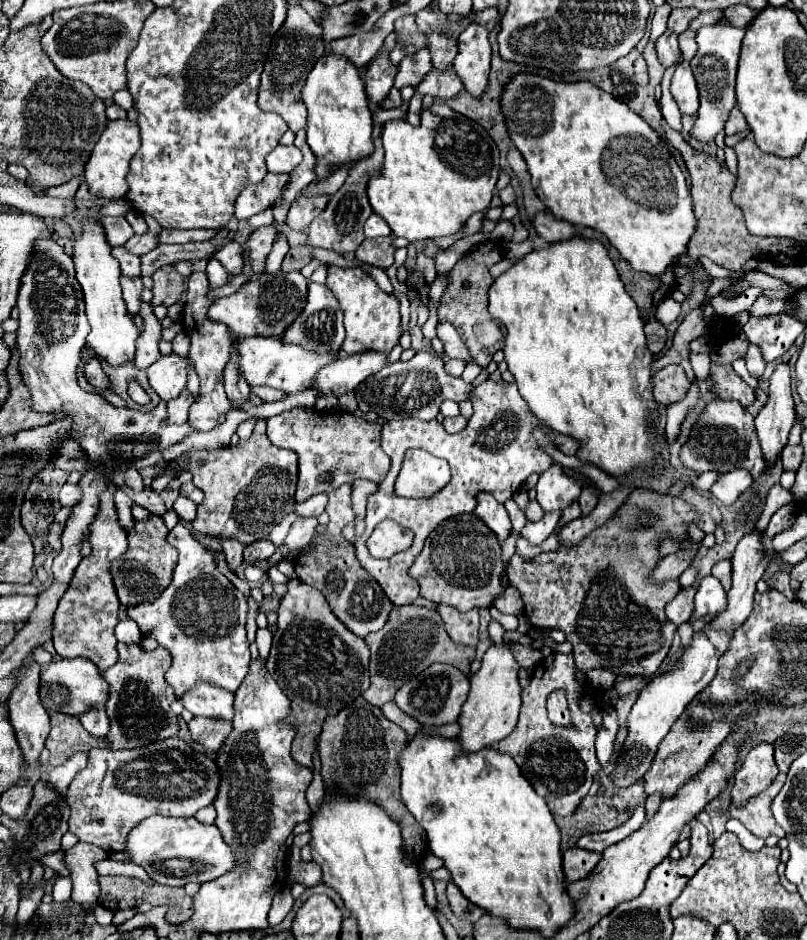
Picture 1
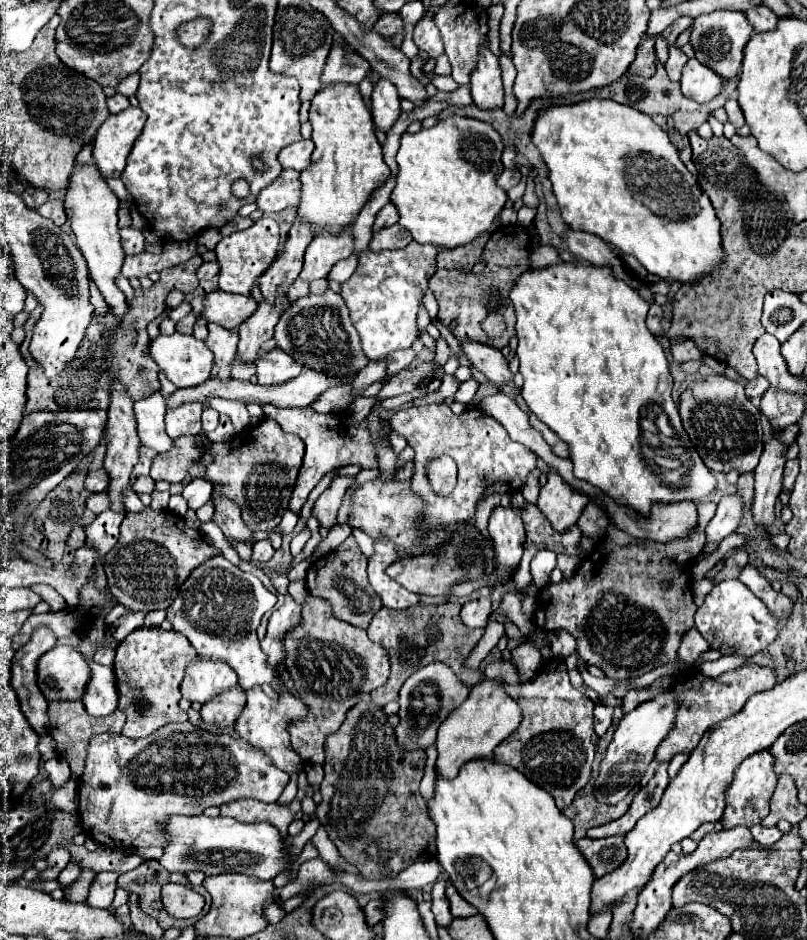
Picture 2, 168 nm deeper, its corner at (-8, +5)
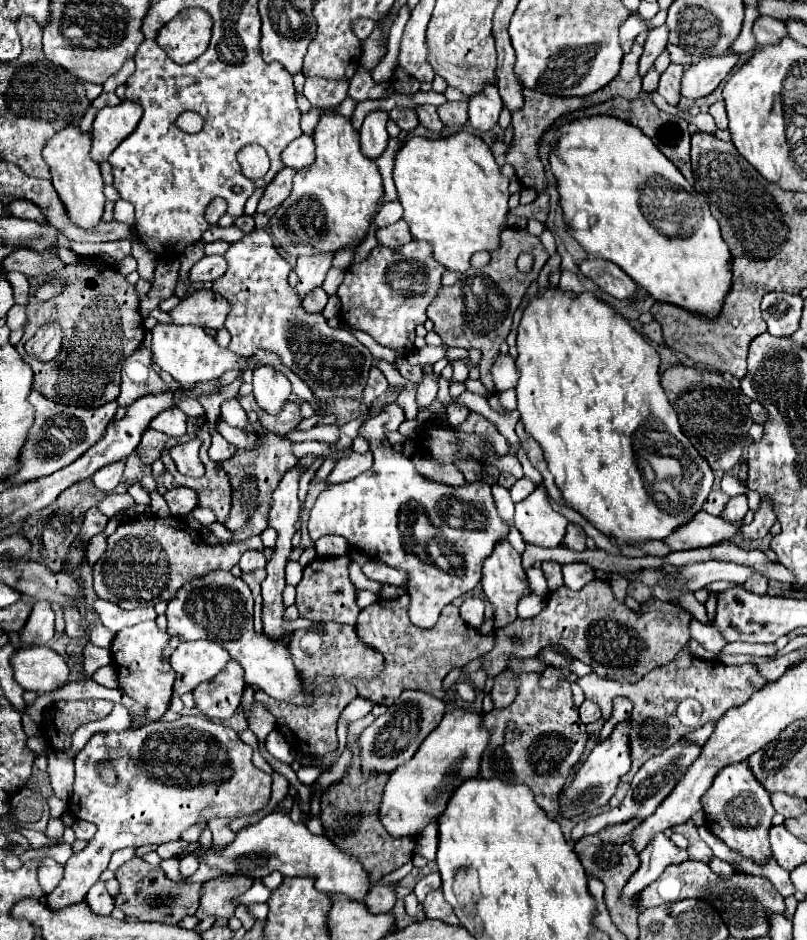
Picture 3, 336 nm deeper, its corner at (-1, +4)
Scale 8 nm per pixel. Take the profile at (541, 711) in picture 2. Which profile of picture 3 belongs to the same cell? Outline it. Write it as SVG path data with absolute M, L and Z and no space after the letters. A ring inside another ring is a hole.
M514 672L514 674L518 674L518 694L516 694L514 702L508 708L492 710L482 716L482 726L490 732L490 742L482 754L480 776L486 780L498 778L506 784L508 782L526 784L534 792L536 804L546 814L554 814L558 808L558 794L562 792L562 788L572 772L572 766L582 756L582 750L588 740L588 732L586 732L586 726L582 724L582 720L578 718L578 708L572 702L572 692L570 692L568 682L560 682L560 688L550 692L550 690L540 688L540 684L538 684L540 674L536 674L536 672Z

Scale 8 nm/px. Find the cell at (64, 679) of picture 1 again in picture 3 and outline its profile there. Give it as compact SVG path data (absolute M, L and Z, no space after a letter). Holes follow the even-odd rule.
M22 646L10 658L14 680L24 688L38 694L58 690L68 680L66 660L48 646Z

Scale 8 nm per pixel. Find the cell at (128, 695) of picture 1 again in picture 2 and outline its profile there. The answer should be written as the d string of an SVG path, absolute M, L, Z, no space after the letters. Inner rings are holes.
M139 627L131 631L119 645L115 655L115 679L119 709L127 715L123 725L125 737L147 737L167 723L185 723L187 713L179 707L179 685L185 669L195 661L197 653L189 641L177 631L163 631L159 627Z

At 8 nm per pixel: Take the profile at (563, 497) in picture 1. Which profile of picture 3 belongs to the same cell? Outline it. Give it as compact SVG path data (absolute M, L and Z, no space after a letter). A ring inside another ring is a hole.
M536 488L528 498L516 504L514 526L520 530L526 544L558 548L562 544L568 520L554 512L544 490Z

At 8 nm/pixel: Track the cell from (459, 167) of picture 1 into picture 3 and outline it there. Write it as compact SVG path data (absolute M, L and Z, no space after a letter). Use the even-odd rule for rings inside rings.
M458 132L448 138L428 140L410 138L394 160L394 184L398 190L398 200L404 208L404 220L410 224L410 232L416 240L426 240L434 246L434 258L454 272L466 272L470 268L470 258L480 252L492 252L500 246L500 232L506 228L510 180L500 174L490 148L468 132Z

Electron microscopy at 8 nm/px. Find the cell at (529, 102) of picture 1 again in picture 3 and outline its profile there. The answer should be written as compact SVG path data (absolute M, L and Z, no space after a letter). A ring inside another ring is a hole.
M592 116L566 122L556 130L556 136L556 154L550 154L550 166L554 178L558 180L564 220L566 224L571 224L571 234L578 240L578 244L588 252L588 256L592 256L582 262L580 272L600 290L618 300L632 298L640 286L656 302L668 302L698 316L716 318L732 286L732 254L720 236L720 226L710 214L704 196L694 190L694 186L654 146L654 142L642 134L642 130L622 122L620 118Z

